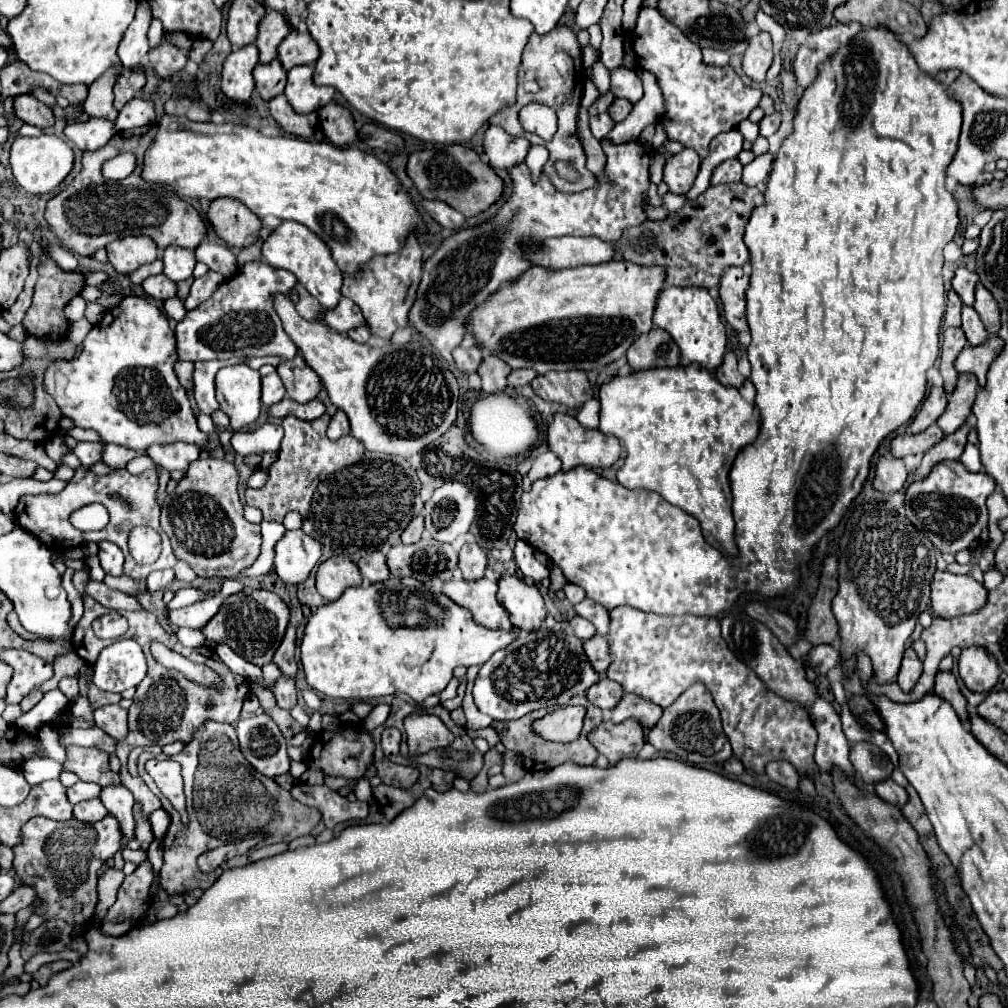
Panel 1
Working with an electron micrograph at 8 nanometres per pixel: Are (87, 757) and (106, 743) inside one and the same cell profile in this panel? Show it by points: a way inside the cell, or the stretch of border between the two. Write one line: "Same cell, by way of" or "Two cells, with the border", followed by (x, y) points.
Two cells, with the border (66, 749), (66, 747), (72, 745), (95, 747), (99, 748), (99, 750), (103, 750), (103, 752), (107, 752), (107, 754), (110, 755)

